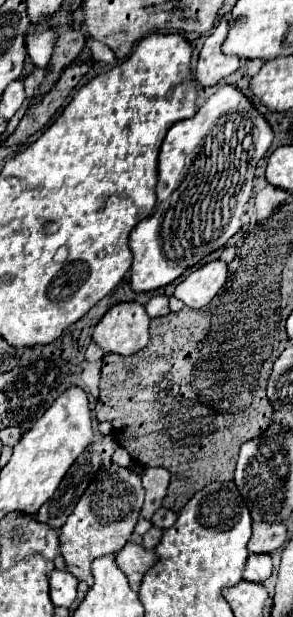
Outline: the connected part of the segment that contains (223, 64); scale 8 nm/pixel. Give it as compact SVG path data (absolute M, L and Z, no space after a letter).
M220 19L220 23L212 29L212 35L206 39L206 43L200 51L196 79L202 87L218 85L224 77L236 73L240 67L238 57L226 57L222 53L222 43L224 43L226 35L228 35L228 23L226 23L226 19Z

